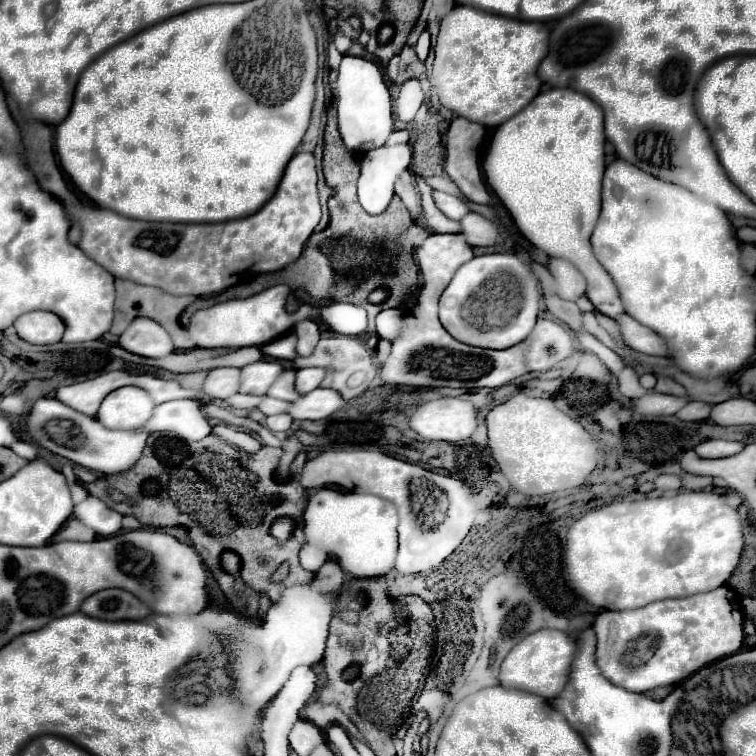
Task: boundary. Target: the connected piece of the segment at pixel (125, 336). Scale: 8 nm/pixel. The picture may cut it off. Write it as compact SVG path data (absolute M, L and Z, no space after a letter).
M138 317L120 335L118 345L142 357L166 357L174 351L174 343L168 331L160 323L152 319L144 319L144 317Z

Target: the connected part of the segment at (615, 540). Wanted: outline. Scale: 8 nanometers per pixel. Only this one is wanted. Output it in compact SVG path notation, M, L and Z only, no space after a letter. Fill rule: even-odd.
M684 491L676 497L642 501L614 501L588 511L568 529L564 571L570 589L592 605L624 611L652 601L686 597L712 591L726 583L742 553L742 525L738 511L724 503L722 495L710 491Z

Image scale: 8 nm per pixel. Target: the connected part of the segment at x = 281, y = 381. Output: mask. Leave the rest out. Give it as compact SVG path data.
M284 369L280 377L274 381L274 385L270 387L268 395L284 401L296 401L298 391L294 389L294 375L296 375L296 369Z

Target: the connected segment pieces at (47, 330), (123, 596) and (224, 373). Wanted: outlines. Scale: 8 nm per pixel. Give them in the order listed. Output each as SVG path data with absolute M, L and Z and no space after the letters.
M30 311L14 323L18 335L34 345L58 343L64 335L64 323L50 311Z
M124 589L98 591L82 603L80 611L96 619L144 619L152 613L146 603Z
M232 367L212 369L206 375L204 391L212 399L226 399L238 391L238 383L240 383L240 369L232 369Z

